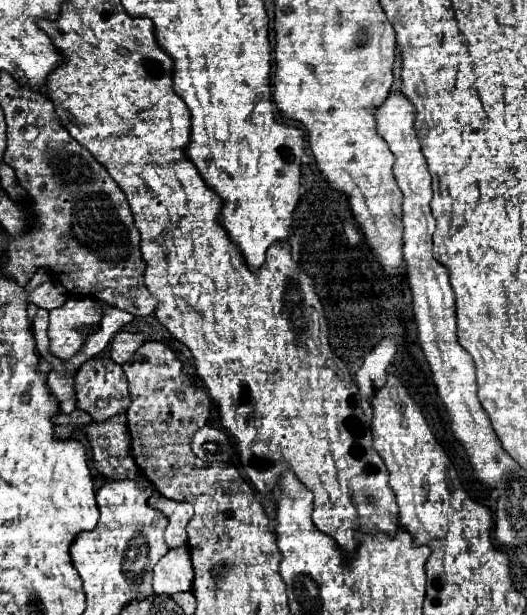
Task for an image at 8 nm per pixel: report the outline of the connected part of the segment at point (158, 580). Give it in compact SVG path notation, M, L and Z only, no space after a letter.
M187 547L169 549L165 557L153 567L153 589L155 593L175 595L179 591L191 591L193 567Z

